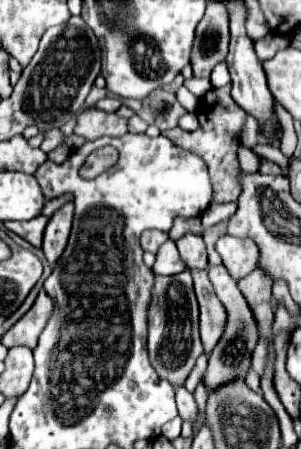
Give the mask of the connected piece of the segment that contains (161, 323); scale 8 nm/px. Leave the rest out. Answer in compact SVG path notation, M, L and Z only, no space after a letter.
M188 270L174 276L156 276L154 288L152 288L152 304L148 310L148 356L152 368L158 372L160 378L168 380L172 386L184 386L188 374L192 372L198 356L204 352L200 344L198 334L198 304L192 288L192 276Z

